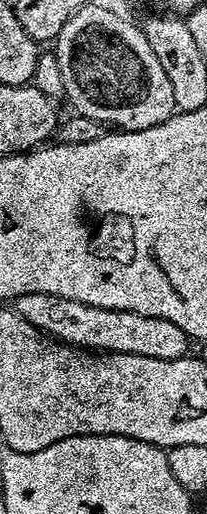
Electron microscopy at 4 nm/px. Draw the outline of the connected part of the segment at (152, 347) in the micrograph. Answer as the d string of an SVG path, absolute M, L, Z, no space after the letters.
M25 294L16 299L18 315L45 332L49 337L72 346L89 348L94 352L139 354L160 360L187 357L191 339L176 328L172 320L140 316L131 310L109 310L89 306L83 302L61 298L56 294Z

